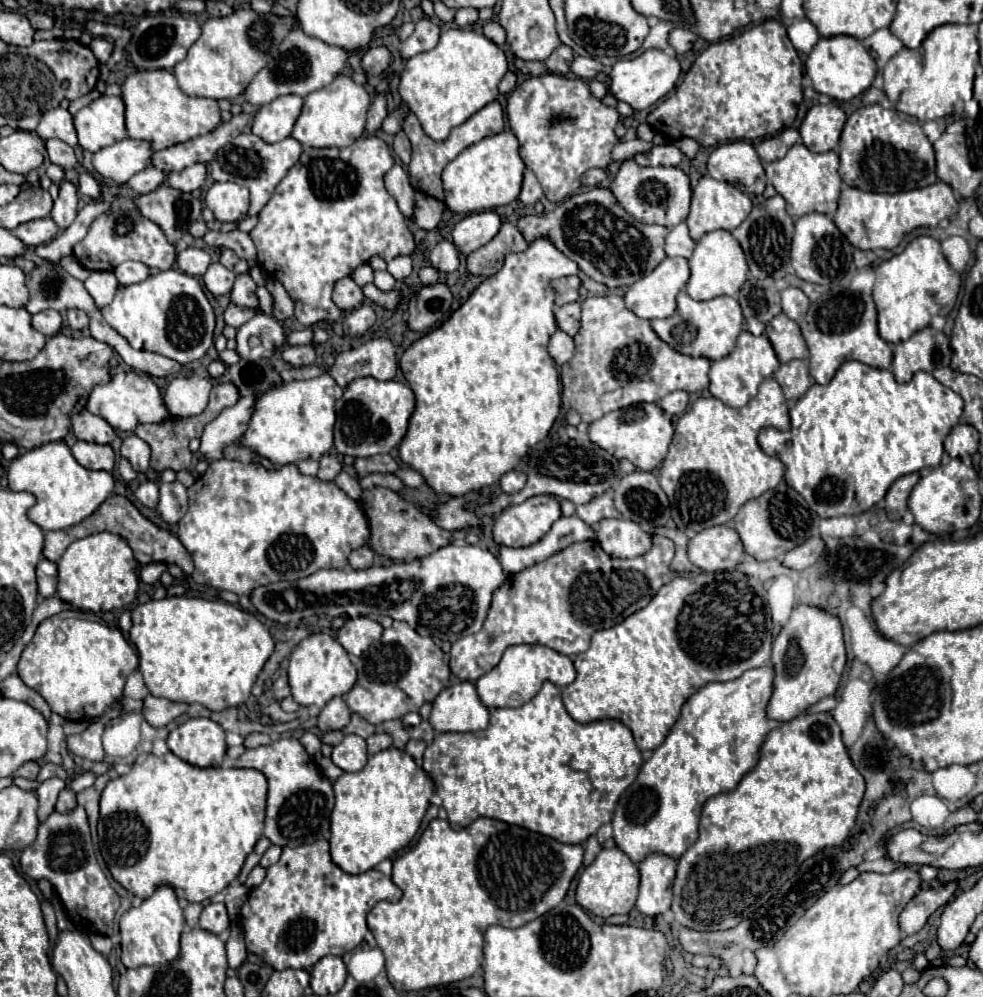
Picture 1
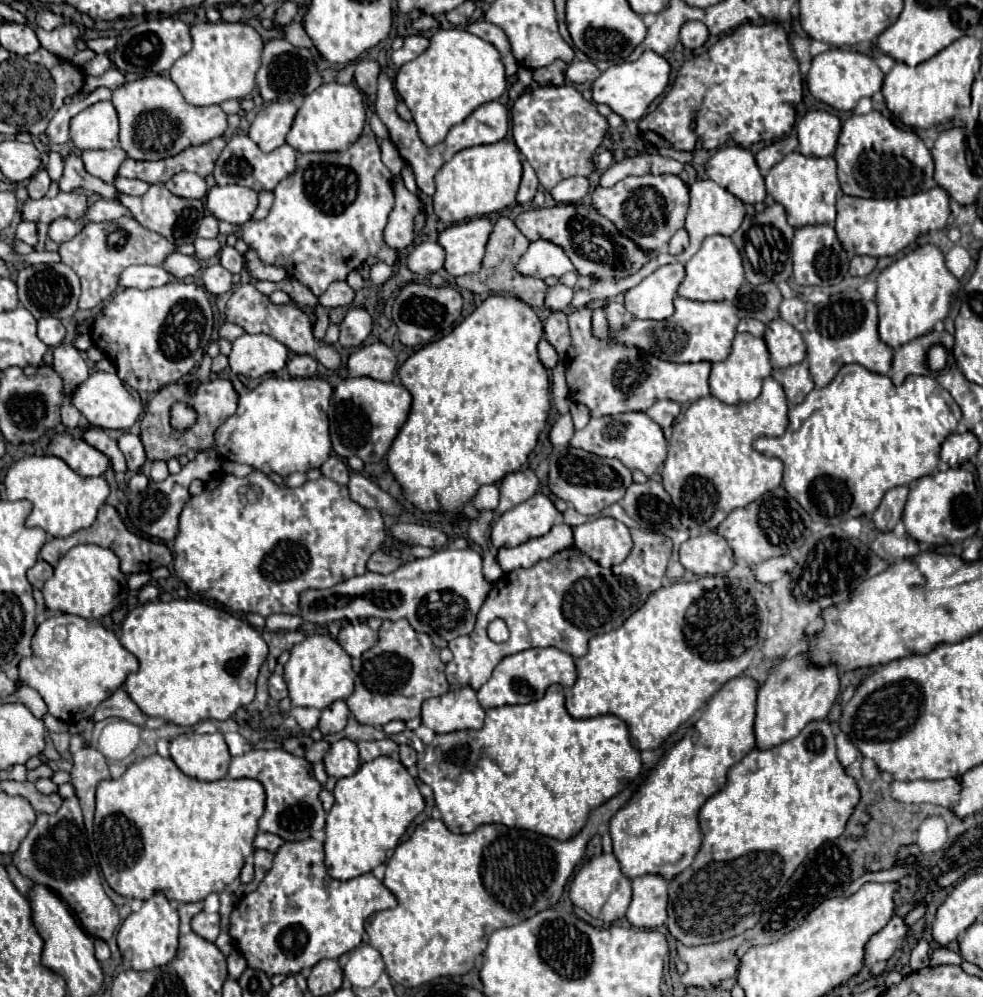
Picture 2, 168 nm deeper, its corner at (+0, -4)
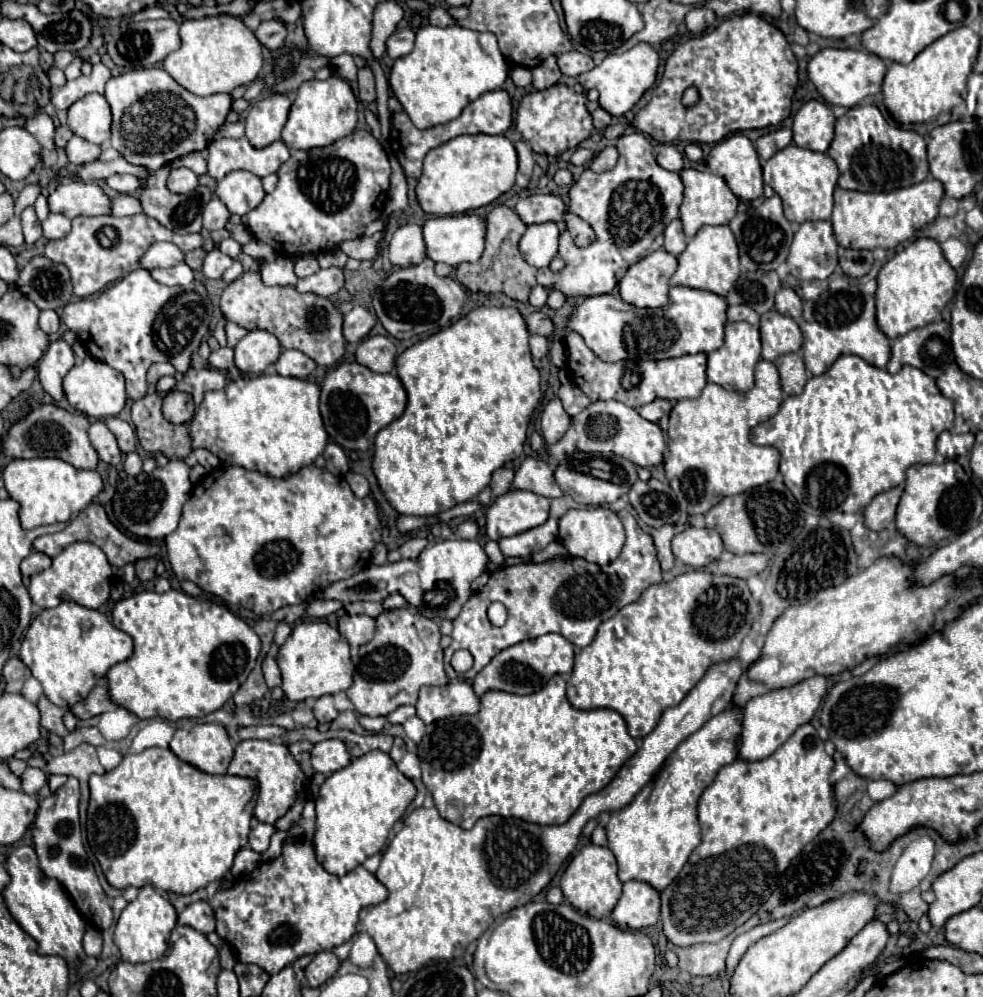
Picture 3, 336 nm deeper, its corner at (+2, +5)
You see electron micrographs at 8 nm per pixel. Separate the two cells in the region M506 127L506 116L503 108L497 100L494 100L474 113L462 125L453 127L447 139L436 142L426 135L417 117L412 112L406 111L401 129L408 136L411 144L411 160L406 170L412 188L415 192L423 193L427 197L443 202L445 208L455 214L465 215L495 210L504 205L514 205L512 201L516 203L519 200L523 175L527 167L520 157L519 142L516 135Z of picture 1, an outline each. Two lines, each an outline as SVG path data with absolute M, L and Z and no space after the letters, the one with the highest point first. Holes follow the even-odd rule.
M497 100L488 103L464 121L462 125L453 127L444 141L433 141L422 129L422 124L412 112L406 111L401 129L406 133L411 144L411 160L406 170L409 174L409 180L415 192L423 193L427 197L432 197L437 201L444 202L443 181L441 179L442 171L446 164L450 163L457 155L462 153L466 147L478 143L484 137L496 135L506 129L506 116L501 104Z
M508 128L496 135L484 137L478 143L466 147L442 171L445 208L457 214L469 214L495 210L500 206L518 202L523 175L527 167L519 152L519 142Z

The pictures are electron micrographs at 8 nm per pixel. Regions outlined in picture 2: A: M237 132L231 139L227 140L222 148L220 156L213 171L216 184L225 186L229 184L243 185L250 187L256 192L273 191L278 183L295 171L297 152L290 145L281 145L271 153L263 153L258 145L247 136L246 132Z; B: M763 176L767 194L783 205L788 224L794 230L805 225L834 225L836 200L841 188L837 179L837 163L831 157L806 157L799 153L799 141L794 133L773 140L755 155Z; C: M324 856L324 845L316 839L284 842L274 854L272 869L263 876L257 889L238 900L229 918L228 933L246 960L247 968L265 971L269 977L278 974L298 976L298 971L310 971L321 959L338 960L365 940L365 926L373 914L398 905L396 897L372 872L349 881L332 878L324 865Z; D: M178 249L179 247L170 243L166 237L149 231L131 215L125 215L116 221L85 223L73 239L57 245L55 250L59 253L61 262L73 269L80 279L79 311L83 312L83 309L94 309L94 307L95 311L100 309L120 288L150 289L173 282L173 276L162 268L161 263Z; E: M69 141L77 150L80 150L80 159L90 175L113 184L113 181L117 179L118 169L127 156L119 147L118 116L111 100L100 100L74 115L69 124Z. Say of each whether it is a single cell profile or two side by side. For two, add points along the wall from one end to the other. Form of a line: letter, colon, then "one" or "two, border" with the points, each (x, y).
A: one
B: two, border (798, 150), (796, 149), (786, 154), (764, 175)
C: one
D: two, border (160, 266), (132, 264), (119, 277), (118, 285), (120, 287)
E: two, border (118, 146), (116, 145), (109, 149), (82, 149), (80, 151)

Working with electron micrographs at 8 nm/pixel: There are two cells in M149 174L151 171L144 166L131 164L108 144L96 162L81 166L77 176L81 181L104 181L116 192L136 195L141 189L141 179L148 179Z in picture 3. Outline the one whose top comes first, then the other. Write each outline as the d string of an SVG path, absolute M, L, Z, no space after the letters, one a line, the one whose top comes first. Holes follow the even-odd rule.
M111 144L104 146L102 155L92 164L81 166L77 176L81 181L104 181L115 174L132 174L138 179L148 179L151 171L144 166L131 164Z
M115 174L105 180L108 187L122 194L136 195L141 189L141 179L132 174Z

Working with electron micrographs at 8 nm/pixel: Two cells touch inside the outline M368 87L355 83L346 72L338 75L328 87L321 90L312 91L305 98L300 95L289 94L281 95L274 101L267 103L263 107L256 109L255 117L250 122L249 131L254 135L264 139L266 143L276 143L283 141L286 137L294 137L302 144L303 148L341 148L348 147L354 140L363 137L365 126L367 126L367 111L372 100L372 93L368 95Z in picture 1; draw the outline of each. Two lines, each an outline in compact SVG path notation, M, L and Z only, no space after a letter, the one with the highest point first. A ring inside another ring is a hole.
M346 72L338 75L328 87L312 91L304 98L302 112L294 124L291 137L303 148L348 147L354 140L363 137L367 126L367 111L372 100L368 87L355 83Z
M281 95L274 101L256 109L250 122L249 131L264 139L266 143L276 143L291 136L298 120L304 98L300 95Z

